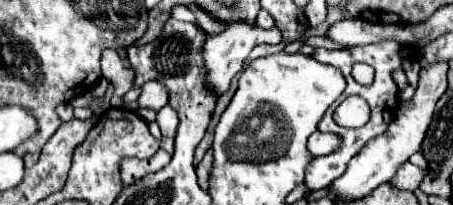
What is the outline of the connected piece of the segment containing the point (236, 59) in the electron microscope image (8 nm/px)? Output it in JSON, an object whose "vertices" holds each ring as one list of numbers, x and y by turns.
{"vertices":[[244,20,232,22,224,34,216,34,216,36,208,36,206,38,206,46,204,46,204,62,206,62,206,70,210,76,210,86,214,86,214,90,218,90,218,94,226,92,230,86,230,80,234,78,234,74,238,74,244,68,244,60,250,54,250,50,256,44,278,44,278,30,262,30,256,28]]}

